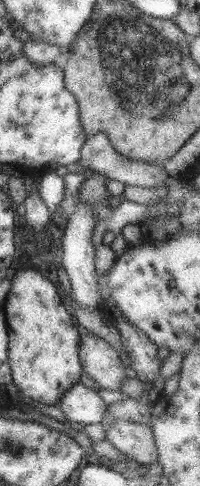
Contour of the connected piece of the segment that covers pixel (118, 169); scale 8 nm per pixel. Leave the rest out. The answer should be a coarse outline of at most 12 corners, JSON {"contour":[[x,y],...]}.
{"contour":[[102,132],[86,136],[78,161],[124,186],[152,188],[159,163],[130,161]]}

